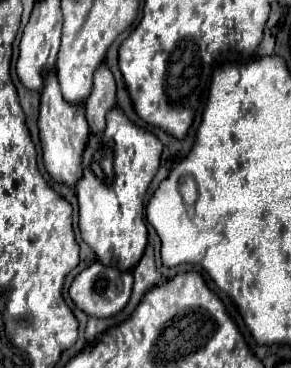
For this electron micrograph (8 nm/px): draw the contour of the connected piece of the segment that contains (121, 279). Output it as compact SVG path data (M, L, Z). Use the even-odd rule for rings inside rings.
M95 261L73 279L69 295L85 315L107 319L127 305L131 285L131 271L117 271Z

